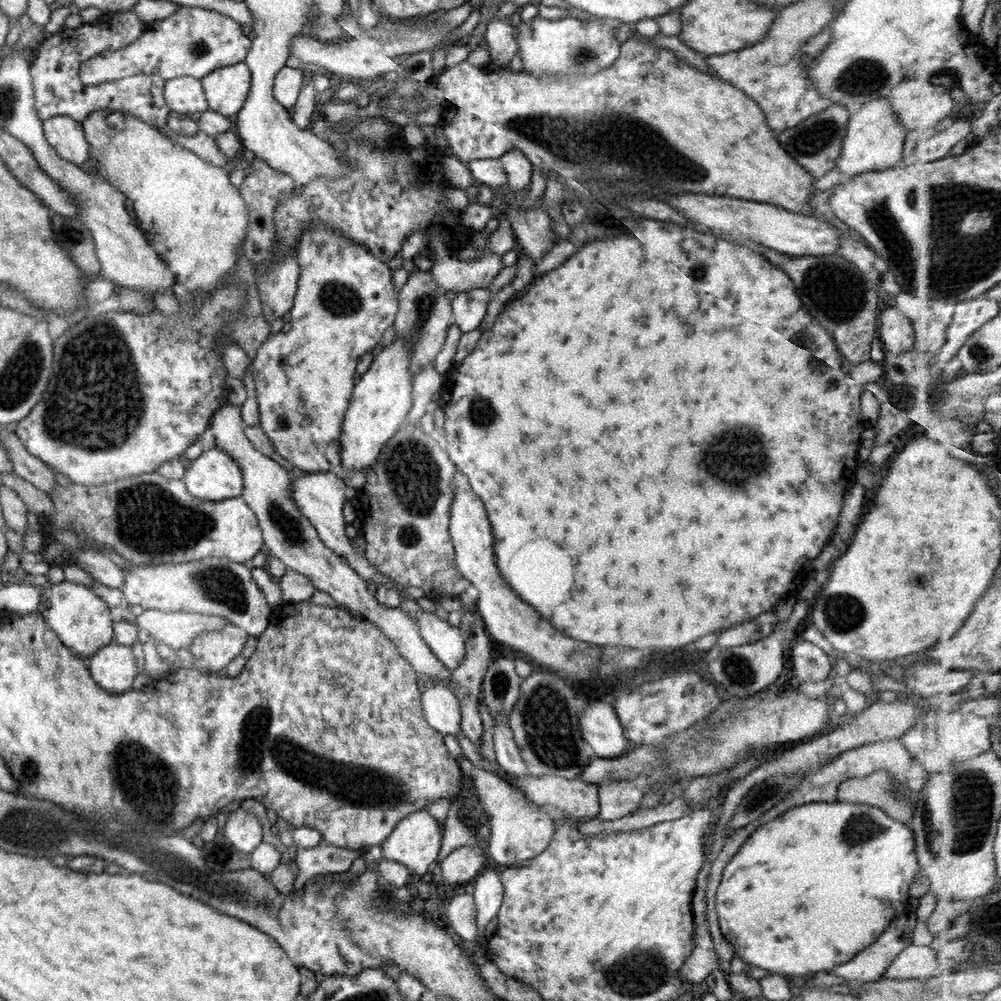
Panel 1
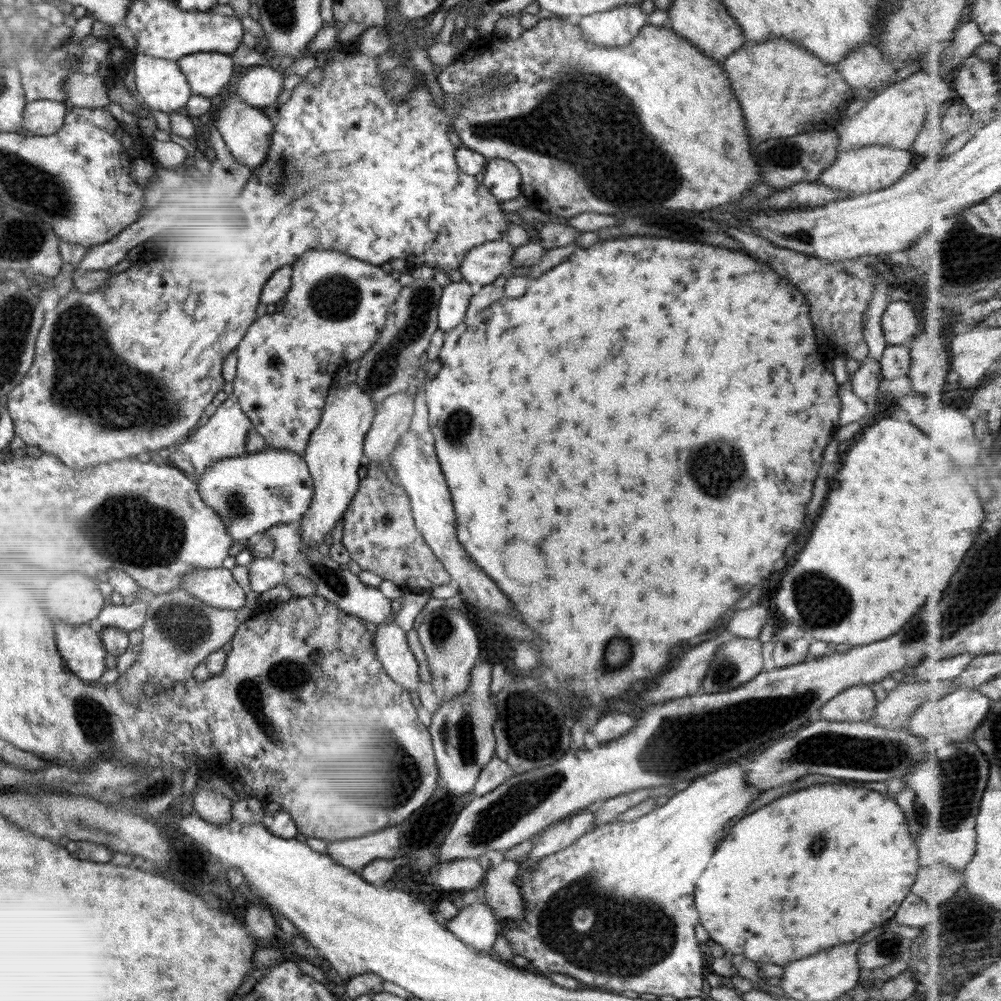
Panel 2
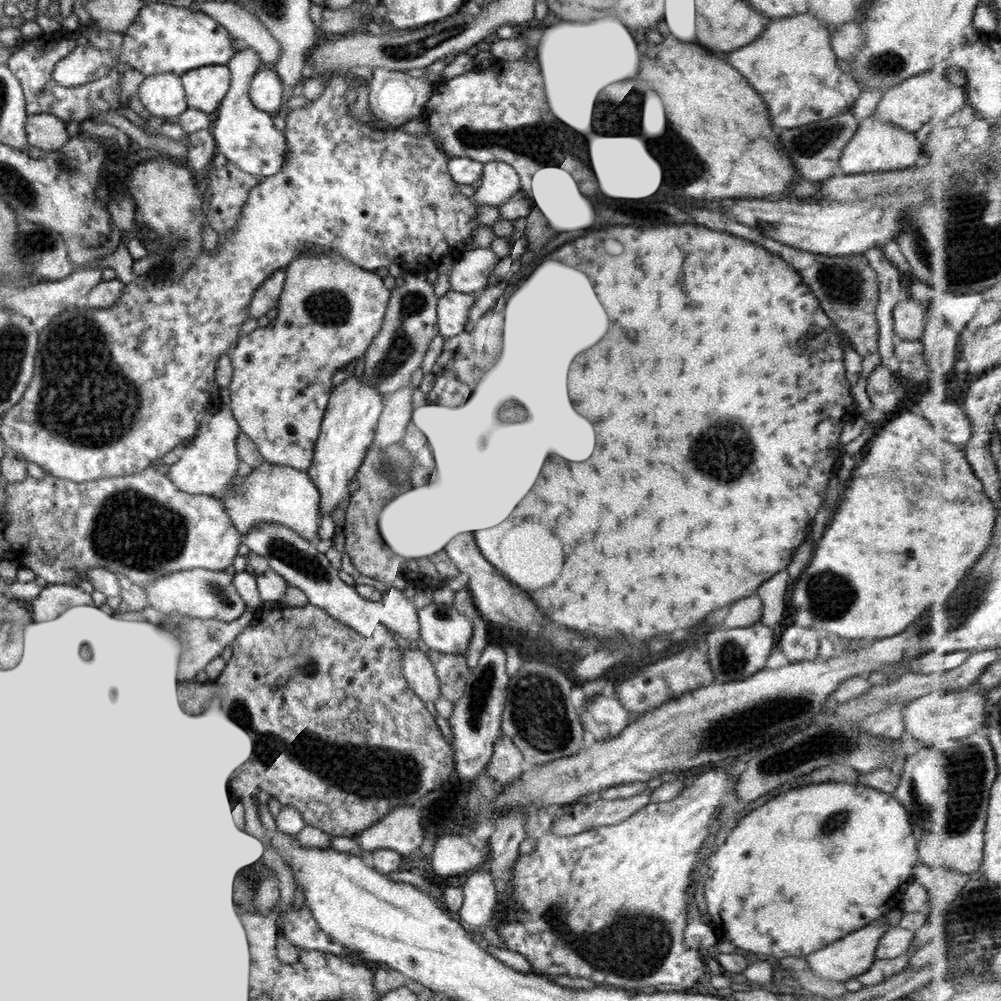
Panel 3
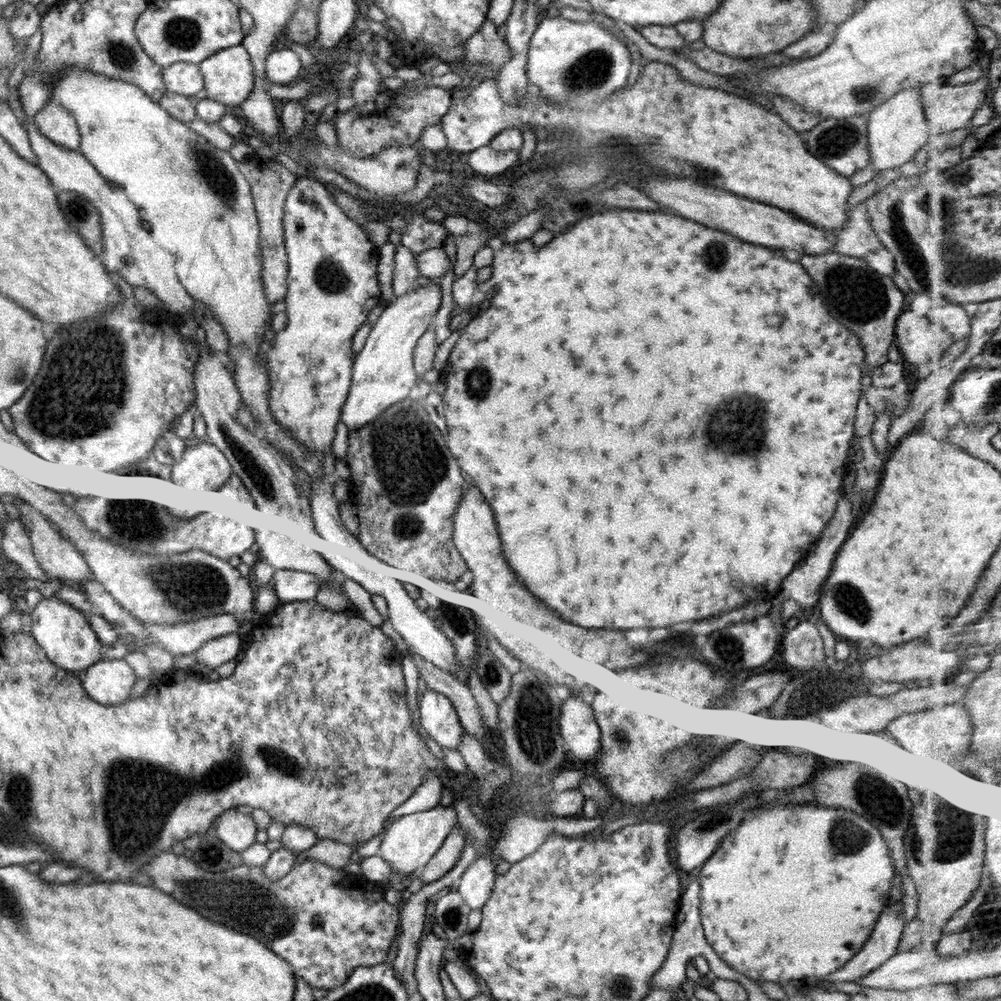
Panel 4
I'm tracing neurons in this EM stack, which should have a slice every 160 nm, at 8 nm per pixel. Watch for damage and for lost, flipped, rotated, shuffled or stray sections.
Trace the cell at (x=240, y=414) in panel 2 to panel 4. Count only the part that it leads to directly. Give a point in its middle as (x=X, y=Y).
(x=203, y=470)

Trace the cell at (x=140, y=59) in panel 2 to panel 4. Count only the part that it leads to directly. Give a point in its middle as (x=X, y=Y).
(x=184, y=79)

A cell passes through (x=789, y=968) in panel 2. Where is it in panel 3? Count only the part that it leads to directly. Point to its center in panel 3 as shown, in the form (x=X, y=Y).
(x=853, y=955)

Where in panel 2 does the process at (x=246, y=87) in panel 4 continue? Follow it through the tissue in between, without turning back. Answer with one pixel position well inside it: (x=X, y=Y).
(x=209, y=73)

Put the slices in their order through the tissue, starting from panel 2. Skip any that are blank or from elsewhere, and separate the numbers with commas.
2, 3, 1, 4

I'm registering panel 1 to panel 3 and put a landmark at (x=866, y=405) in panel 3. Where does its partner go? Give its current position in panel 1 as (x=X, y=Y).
(x=872, y=421)

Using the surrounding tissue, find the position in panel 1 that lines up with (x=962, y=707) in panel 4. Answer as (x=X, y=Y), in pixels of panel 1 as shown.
(x=969, y=726)

